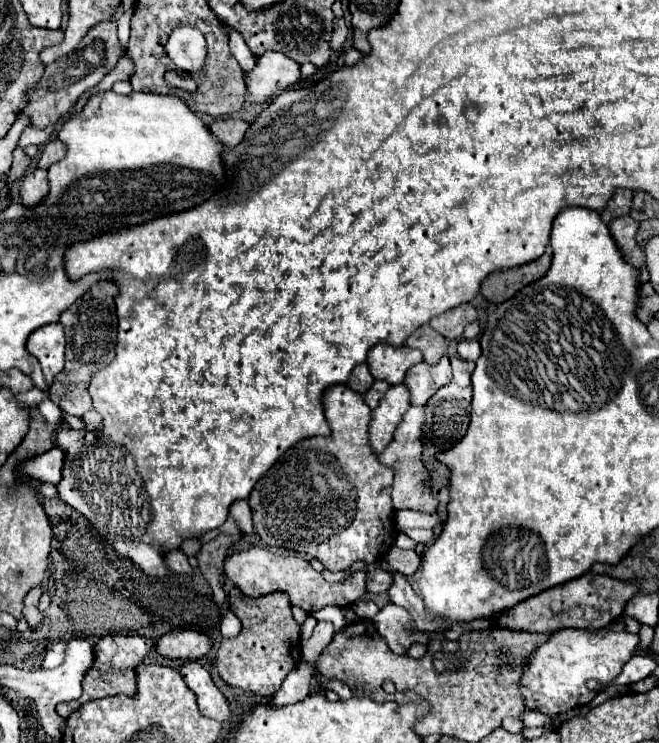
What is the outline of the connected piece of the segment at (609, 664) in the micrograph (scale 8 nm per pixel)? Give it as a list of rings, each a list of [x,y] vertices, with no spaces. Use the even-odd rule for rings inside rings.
[[[560,629],[538,647],[532,655],[528,669],[522,675],[522,695],[528,707],[538,709],[540,713],[556,715],[568,709],[576,709],[592,701],[592,689],[586,687],[586,681],[594,679],[598,685],[610,685],[622,671],[622,667],[636,655],[640,635],[628,631],[588,631],[588,629]]]

